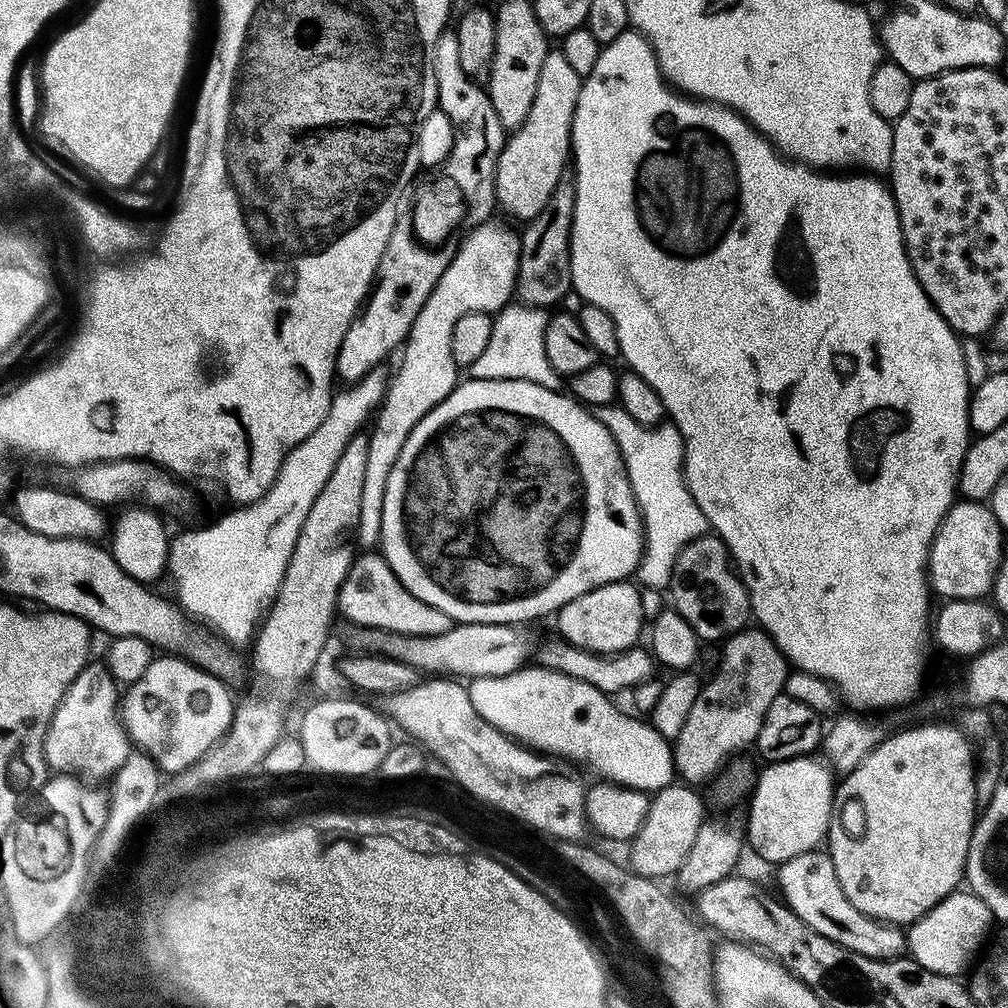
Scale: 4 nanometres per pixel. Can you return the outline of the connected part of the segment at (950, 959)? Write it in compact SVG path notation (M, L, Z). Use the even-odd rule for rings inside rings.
M970 890L954 891L909 925L906 932L909 955L931 973L959 977L979 955L991 924L994 924L994 917L984 901Z

